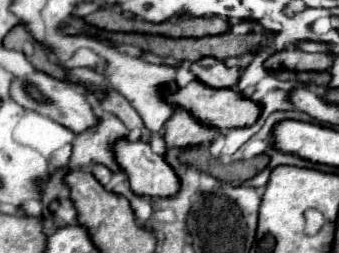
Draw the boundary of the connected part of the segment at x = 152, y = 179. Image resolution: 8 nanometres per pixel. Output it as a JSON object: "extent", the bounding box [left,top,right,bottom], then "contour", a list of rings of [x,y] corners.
{"extent":[113,138,179,198],"contour":[[[119,138],[113,144],[113,156],[115,156],[115,162],[121,166],[121,170],[127,174],[131,190],[135,194],[161,196],[161,198],[177,194],[177,190],[179,190],[179,178],[177,178],[177,174],[173,172],[173,168],[159,154],[155,154],[151,150],[151,146],[147,142],[143,142],[143,140],[131,142],[127,138]]]}

